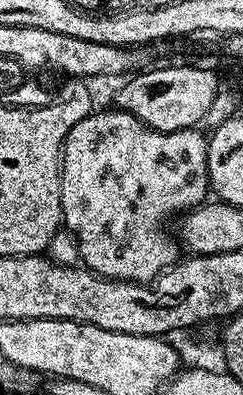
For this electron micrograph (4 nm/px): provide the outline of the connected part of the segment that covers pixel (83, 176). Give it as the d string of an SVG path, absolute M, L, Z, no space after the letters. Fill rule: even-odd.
M110 107L88 113L81 123L77 123L69 131L69 135L63 140L63 155L61 158L61 207L63 208L63 225L71 233L75 233L75 241L79 244L79 257L84 266L91 272L101 277L110 277L113 281L137 281L140 283L154 282L160 273L171 268L180 260L181 245L178 240L171 238L171 233L163 229L167 221L178 218L180 215L192 210L196 205L202 205L209 197L209 182L207 180L207 143L208 138L199 134L198 128L182 129L181 131L169 131L162 133L143 125L133 114L125 112L118 107Z

